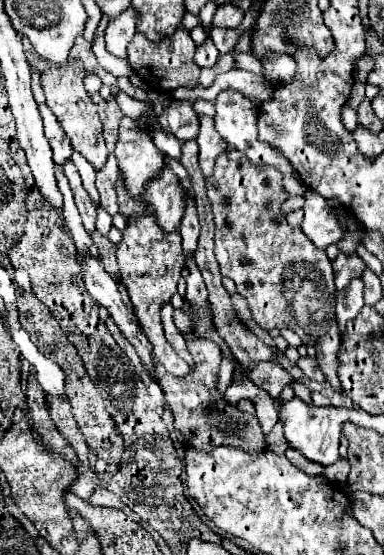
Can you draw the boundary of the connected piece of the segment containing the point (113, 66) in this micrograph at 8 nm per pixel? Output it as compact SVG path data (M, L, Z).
M102 16L100 26L98 26L98 32L96 32L96 36L94 36L92 52L94 52L96 60L98 60L98 64L100 64L104 70L108 70L110 74L114 74L114 76L132 76L132 68L130 68L128 60L120 60L120 58L116 58L114 54L110 54L110 52L106 50L104 30L106 30L108 22L110 22L110 18L108 18L108 16Z

